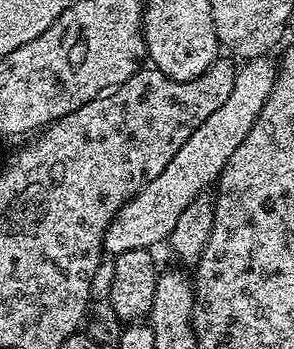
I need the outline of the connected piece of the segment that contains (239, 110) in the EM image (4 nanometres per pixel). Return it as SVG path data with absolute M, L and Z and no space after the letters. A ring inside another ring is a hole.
M266 55L246 61L237 71L237 82L233 82L233 94L229 94L228 100L214 114L209 114L209 118L205 118L205 122L201 122L201 126L197 126L193 134L189 134L185 146L181 146L181 150L173 154L173 162L169 162L169 166L165 166L165 170L161 170L161 174L157 174L153 182L146 184L136 196L125 202L125 206L121 206L121 210L117 210L117 214L105 230L103 239L103 251L108 257L114 258L126 254L129 250L155 250L162 240L163 243L170 241L173 226L177 226L177 218L181 218L181 213L189 207L189 202L193 202L193 198L208 191L218 181L225 162L233 158L233 150L237 150L237 146L245 142L245 134L253 130L253 122L257 122L257 114L261 114L261 106L265 106L275 85L277 64L271 59L270 55Z

